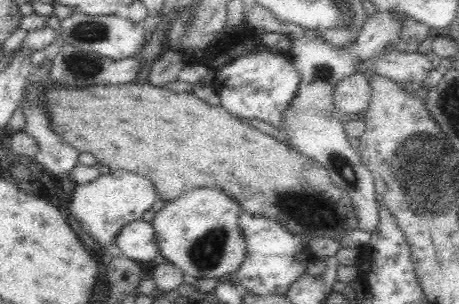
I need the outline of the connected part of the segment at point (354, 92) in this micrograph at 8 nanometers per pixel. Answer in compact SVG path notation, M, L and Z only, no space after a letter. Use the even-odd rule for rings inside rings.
M356 71L336 84L333 101L339 110L355 118L356 114L368 107L371 97L371 85L366 76Z

